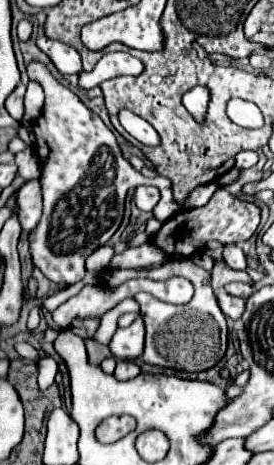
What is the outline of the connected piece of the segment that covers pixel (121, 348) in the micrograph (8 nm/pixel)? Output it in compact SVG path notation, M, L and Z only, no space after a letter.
M136 319L130 327L120 327L108 343L108 349L118 359L136 359L144 351L144 321Z

